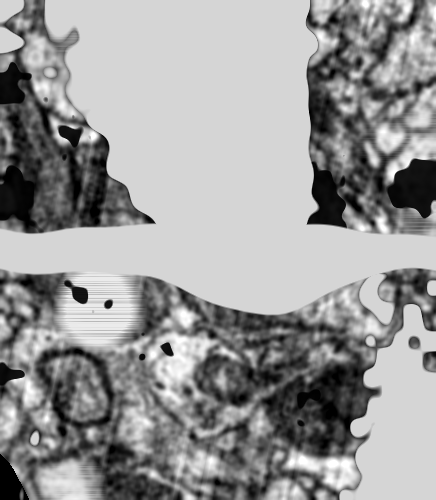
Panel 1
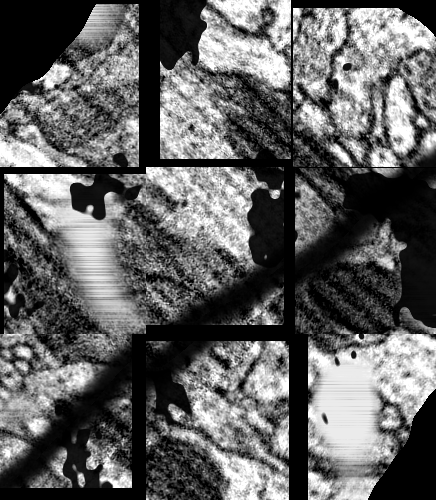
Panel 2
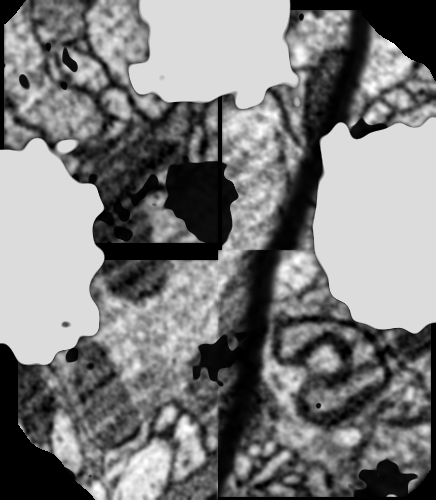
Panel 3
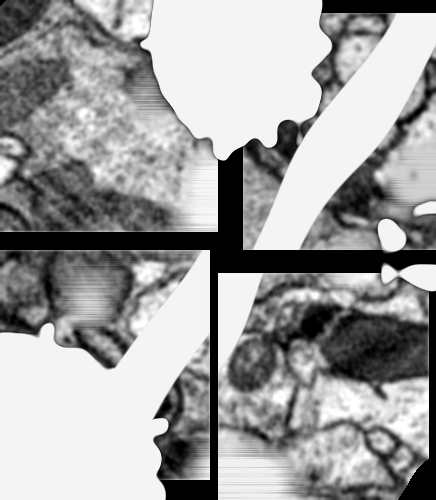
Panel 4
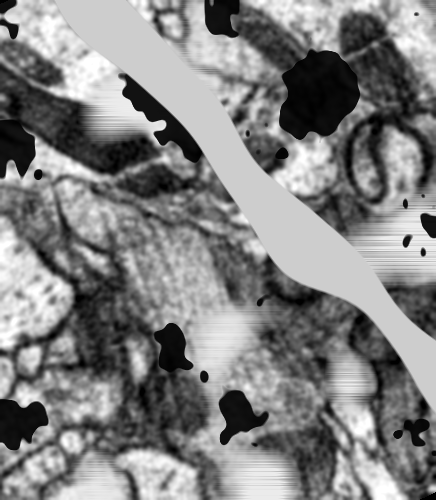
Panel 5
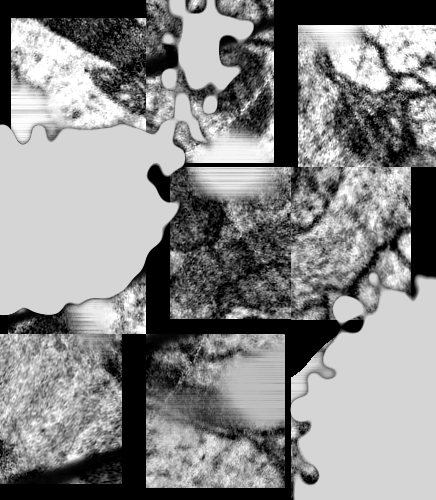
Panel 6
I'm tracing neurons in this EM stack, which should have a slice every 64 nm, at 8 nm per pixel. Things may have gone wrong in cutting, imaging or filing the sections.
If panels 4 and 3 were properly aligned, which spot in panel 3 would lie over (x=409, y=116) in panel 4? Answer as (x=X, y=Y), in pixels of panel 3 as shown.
(x=106, y=81)

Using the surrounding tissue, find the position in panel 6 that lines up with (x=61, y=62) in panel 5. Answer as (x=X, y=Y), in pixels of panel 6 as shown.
(x=104, y=101)

